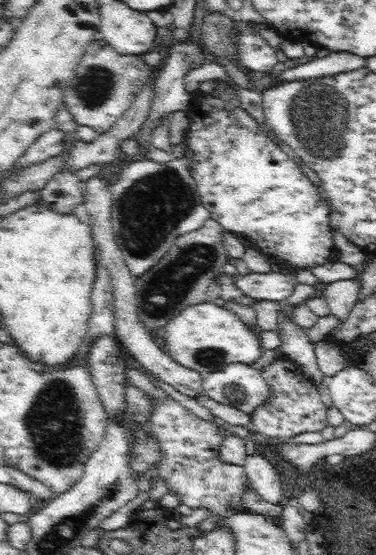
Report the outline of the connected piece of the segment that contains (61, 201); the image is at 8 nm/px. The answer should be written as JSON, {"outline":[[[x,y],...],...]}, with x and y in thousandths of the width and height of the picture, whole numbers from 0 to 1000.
{"outline":[[[160,310],[101,346],[117,368],[133,371],[133,377],[213,387],[207,377],[226,364],[218,341],[223,333],[202,319],[202,310]]]}

